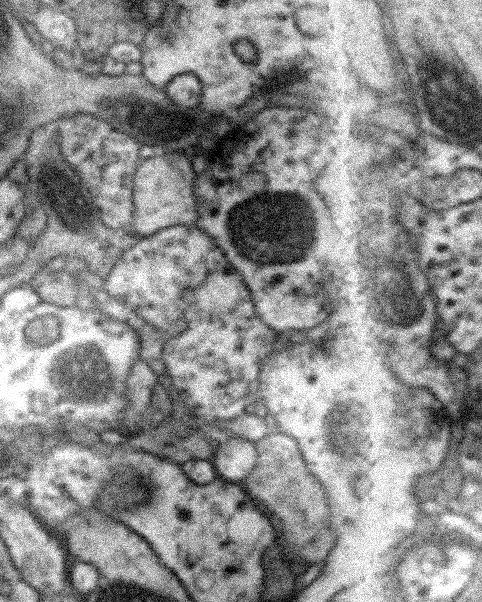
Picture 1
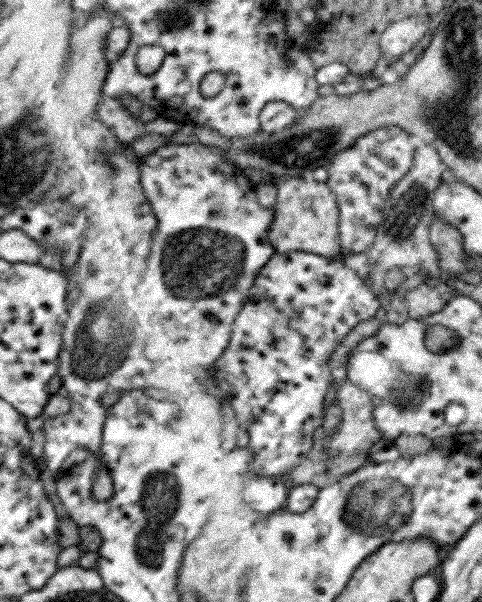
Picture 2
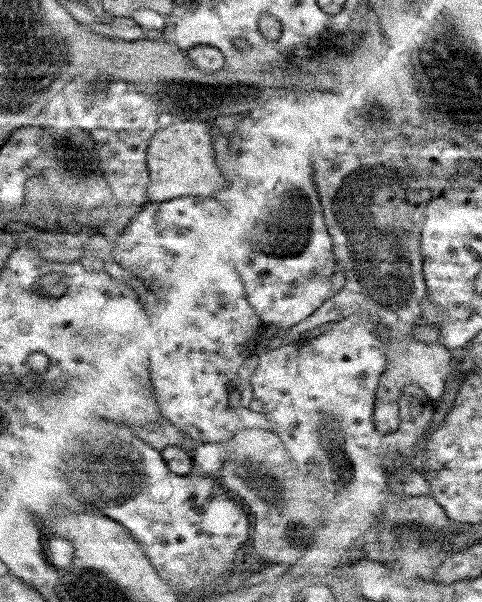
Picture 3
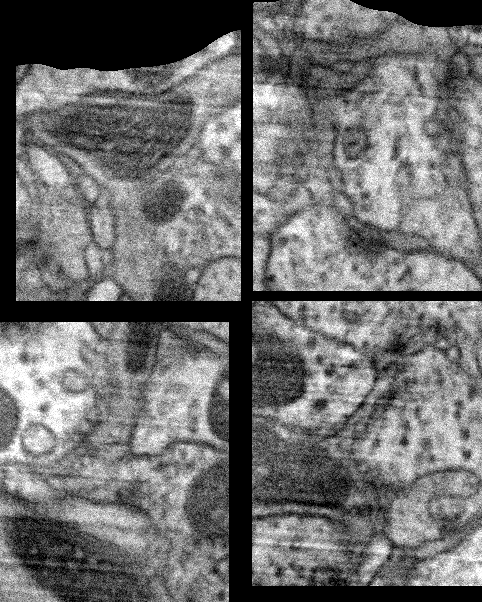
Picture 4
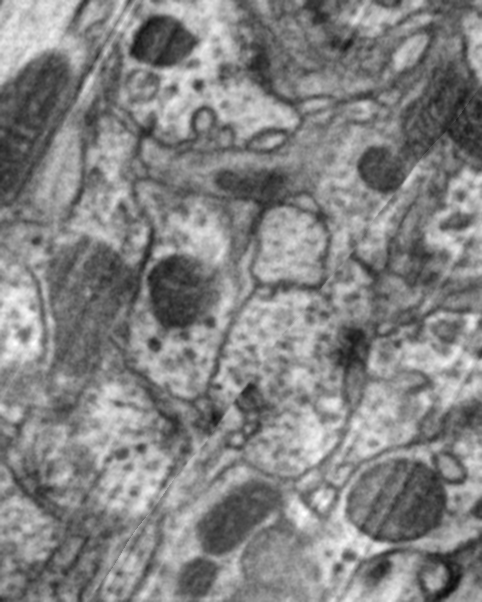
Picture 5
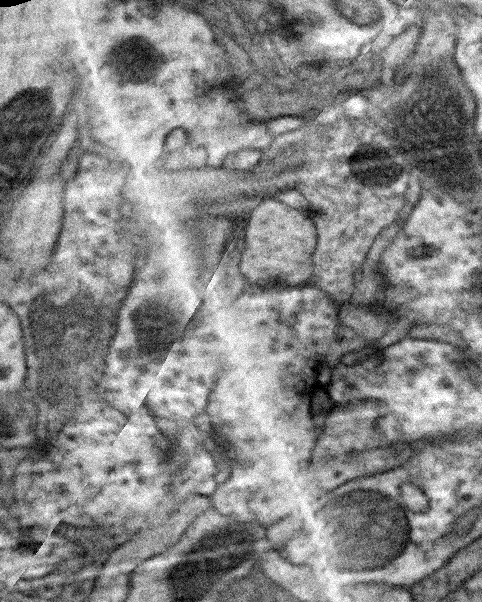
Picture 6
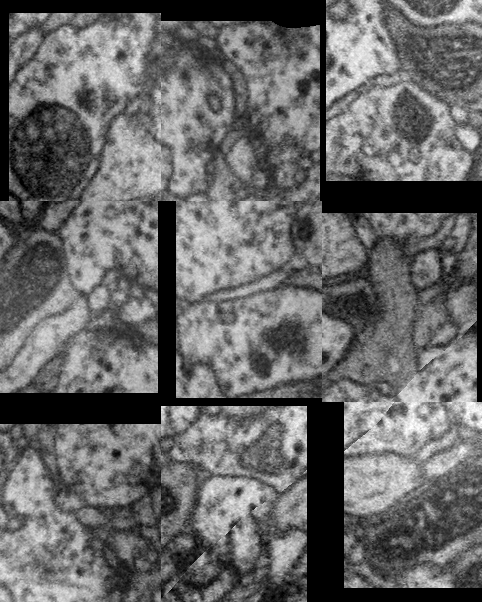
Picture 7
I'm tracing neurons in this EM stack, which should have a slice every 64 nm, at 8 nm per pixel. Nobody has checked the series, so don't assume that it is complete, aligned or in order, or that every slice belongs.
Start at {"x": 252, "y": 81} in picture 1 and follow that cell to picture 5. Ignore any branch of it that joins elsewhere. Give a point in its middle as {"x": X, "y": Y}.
{"x": 171, "y": 18}

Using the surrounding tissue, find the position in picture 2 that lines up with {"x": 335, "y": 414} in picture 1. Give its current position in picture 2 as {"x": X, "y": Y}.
{"x": 173, "y": 478}

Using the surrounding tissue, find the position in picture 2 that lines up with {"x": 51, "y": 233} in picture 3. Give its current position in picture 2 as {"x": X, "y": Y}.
{"x": 435, "y": 285}

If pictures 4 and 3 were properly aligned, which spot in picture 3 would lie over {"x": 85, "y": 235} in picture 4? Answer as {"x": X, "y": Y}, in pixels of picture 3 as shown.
{"x": 129, "y": 11}

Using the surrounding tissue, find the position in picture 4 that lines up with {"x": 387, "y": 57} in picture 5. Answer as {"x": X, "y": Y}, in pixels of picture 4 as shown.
{"x": 50, "y": 188}

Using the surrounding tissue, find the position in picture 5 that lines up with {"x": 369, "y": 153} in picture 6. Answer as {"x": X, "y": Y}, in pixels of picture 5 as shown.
{"x": 378, "y": 156}

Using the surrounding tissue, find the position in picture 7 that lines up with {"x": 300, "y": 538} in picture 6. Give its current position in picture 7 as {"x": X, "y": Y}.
{"x": 45, "y": 202}

